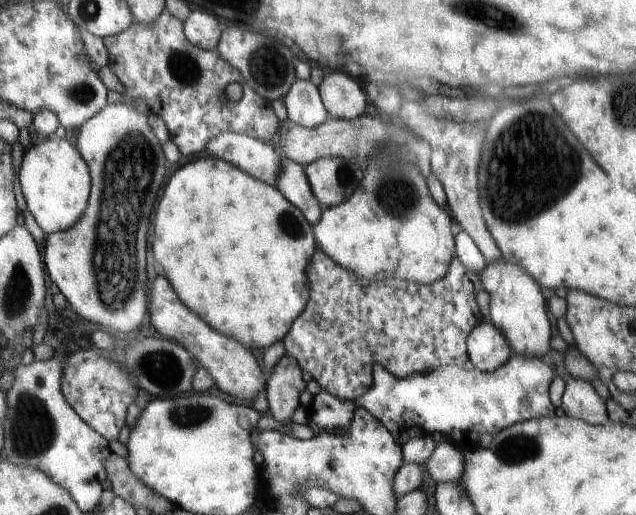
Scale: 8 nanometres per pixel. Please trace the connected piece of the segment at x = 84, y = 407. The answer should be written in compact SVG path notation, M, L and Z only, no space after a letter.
M98 350L64 354L62 393L79 416L107 441L118 438L126 420L126 408L134 402L138 390L136 382L128 374L122 374L120 365L109 361Z

